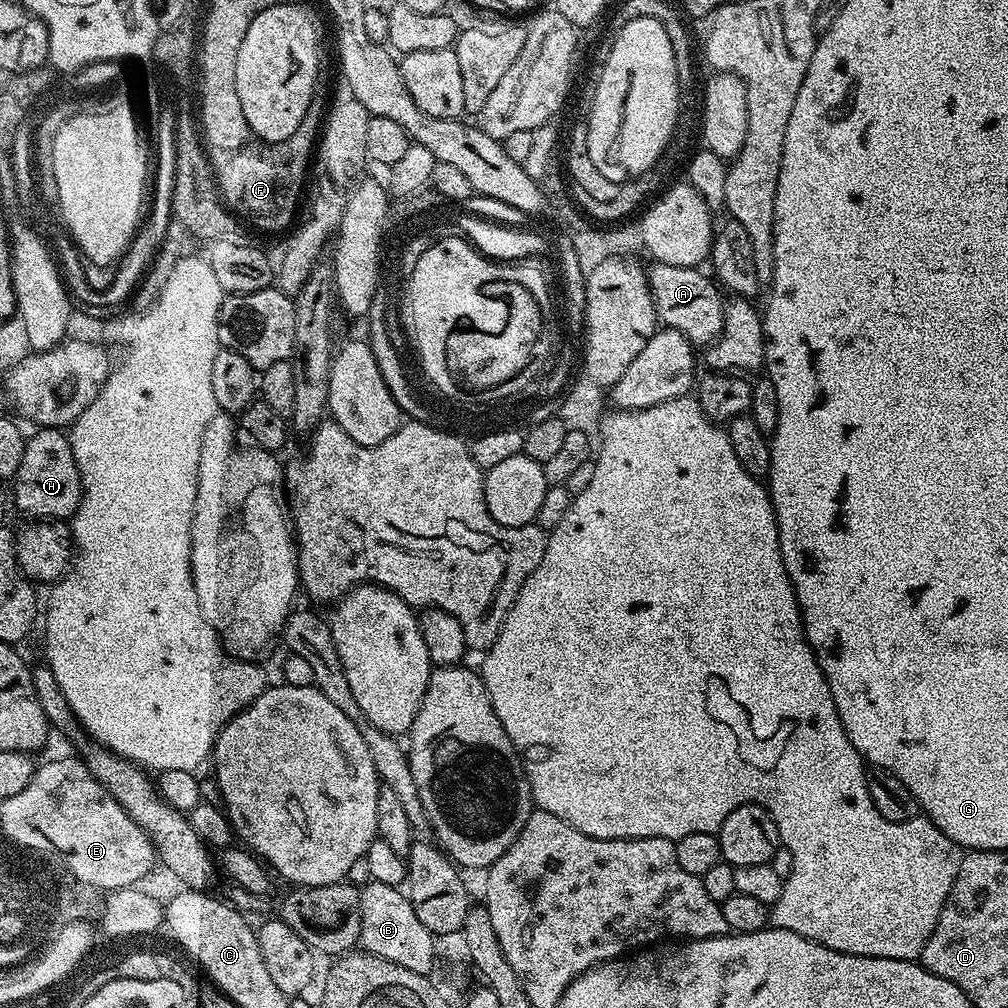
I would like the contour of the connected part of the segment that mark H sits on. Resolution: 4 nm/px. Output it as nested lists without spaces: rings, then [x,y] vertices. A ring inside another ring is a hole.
[[[37,427],[36,433],[29,435],[24,441],[22,462],[18,465],[18,474],[14,477],[14,504],[36,520],[63,520],[67,521],[78,510],[80,505],[80,475],[78,466],[74,462],[74,450],[70,446],[67,435],[58,428]]]

